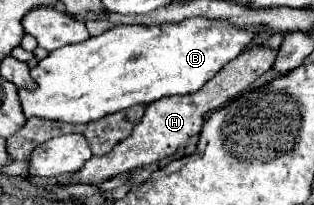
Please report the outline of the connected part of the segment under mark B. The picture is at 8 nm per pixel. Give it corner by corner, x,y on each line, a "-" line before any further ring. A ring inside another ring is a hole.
187,18
187,22
175,26
115,26
101,36
63,46
59,50
53,50
47,58
39,60
39,64
31,70
31,78
37,86
33,90
17,90
19,102
27,120
37,116
43,120
87,124
137,104
151,104
165,96
193,94
227,62
237,58
243,48
249,46
257,30
259,28
235,30
235,26
231,26
229,22
211,22
209,18

